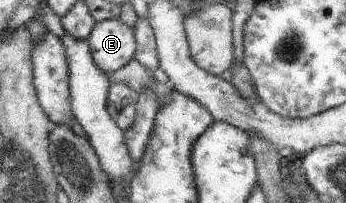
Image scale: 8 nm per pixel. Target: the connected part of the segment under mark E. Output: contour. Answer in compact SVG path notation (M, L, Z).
M118 19L96 22L87 41L96 65L105 74L130 64L135 56L134 35Z

